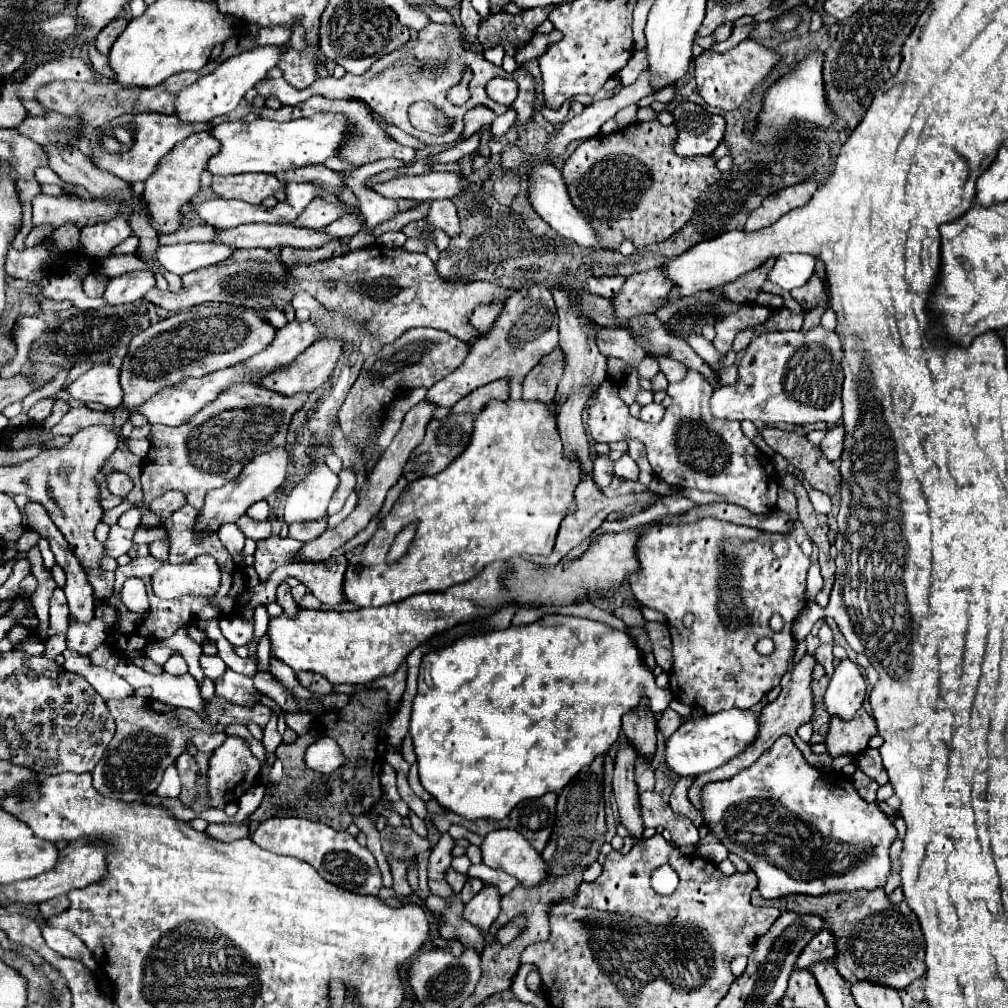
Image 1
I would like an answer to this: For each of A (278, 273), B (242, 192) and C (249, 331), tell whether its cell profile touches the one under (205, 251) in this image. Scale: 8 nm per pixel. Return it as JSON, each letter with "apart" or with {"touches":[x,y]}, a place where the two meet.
{"A":{"touches":[202,268]},"B":"apart","C":"apart"}

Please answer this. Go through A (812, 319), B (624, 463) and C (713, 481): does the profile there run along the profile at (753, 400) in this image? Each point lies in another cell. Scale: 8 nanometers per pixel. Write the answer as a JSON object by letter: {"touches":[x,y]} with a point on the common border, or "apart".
{"A":{"touches":[809,330]},"B":"apart","C":{"touches":[715,416]}}

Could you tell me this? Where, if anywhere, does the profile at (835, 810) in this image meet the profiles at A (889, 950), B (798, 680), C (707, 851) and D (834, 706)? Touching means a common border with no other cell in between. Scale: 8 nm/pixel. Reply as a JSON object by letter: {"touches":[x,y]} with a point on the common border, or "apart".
{"A":{"touches":[813,894]},"B":{"touches":[760,756]},"C":{"touches":[725,846]},"D":"apart"}

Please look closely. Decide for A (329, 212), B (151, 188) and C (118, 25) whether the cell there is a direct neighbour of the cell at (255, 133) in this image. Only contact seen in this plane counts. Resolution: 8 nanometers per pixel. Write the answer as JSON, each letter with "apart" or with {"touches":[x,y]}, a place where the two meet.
{"A":"apart","B":{"touches":[219,147]},"C":"apart"}

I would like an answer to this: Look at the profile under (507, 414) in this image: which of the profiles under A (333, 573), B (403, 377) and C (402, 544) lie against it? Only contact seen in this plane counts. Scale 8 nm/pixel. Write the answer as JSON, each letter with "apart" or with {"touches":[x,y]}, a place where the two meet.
{"A":{"touches":[343,582]},"B":"apart","C":{"touches":[410,545]}}

